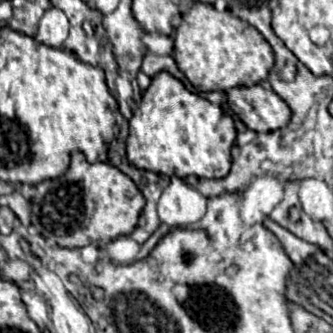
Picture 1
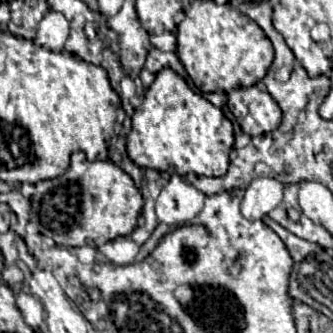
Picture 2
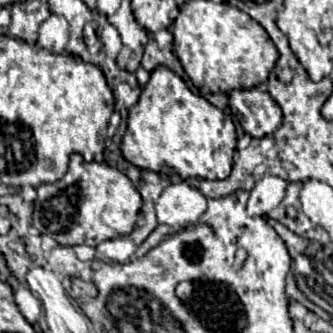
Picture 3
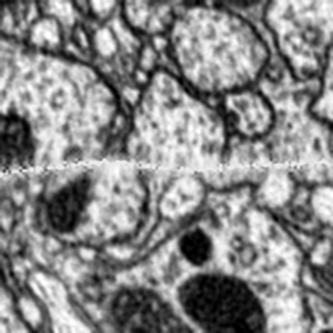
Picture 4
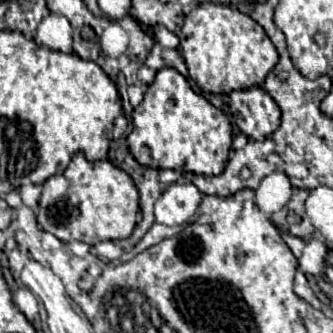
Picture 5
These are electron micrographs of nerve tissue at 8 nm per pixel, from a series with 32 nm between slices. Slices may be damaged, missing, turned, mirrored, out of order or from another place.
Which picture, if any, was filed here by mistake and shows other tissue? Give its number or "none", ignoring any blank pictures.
none

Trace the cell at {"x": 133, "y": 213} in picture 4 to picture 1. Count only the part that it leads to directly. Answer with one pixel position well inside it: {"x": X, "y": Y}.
{"x": 96, "y": 202}

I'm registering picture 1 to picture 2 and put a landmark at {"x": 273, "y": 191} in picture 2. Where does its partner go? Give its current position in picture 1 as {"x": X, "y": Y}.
{"x": 276, "y": 190}

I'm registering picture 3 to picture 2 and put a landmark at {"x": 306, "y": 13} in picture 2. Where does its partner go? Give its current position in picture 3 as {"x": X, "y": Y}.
{"x": 312, "y": 15}

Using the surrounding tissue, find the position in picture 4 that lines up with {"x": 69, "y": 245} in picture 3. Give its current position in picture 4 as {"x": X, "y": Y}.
{"x": 73, "y": 247}

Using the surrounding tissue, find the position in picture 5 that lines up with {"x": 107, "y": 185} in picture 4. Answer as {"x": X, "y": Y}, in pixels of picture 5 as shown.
{"x": 100, "y": 187}

